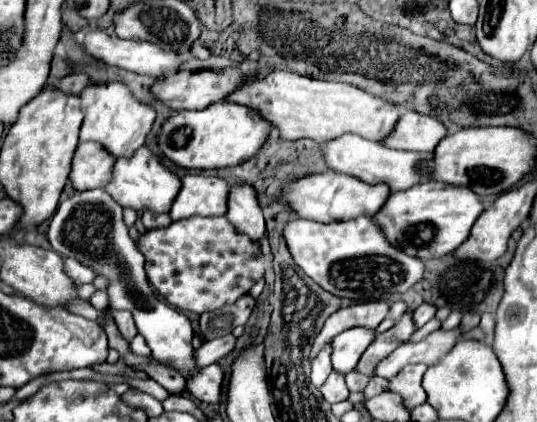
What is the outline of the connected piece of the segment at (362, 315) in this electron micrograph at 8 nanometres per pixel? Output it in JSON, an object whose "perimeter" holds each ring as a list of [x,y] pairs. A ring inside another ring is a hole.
{"perimeter":[[[379,299],[379,301],[367,301],[367,303],[357,303],[357,305],[349,305],[349,307],[341,307],[337,309],[323,325],[321,333],[315,339],[313,351],[311,351],[311,359],[317,355],[317,351],[335,335],[339,335],[345,329],[351,327],[371,327],[375,329],[387,315],[389,311],[389,301]]]}

